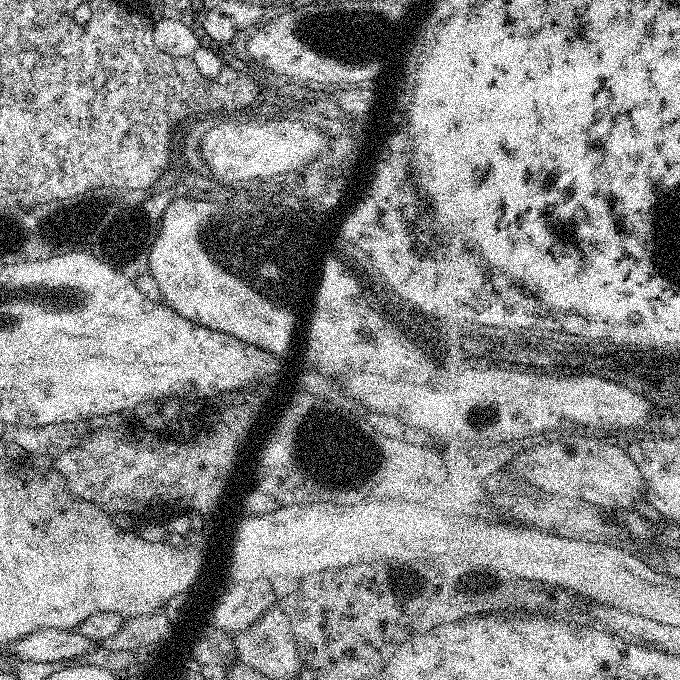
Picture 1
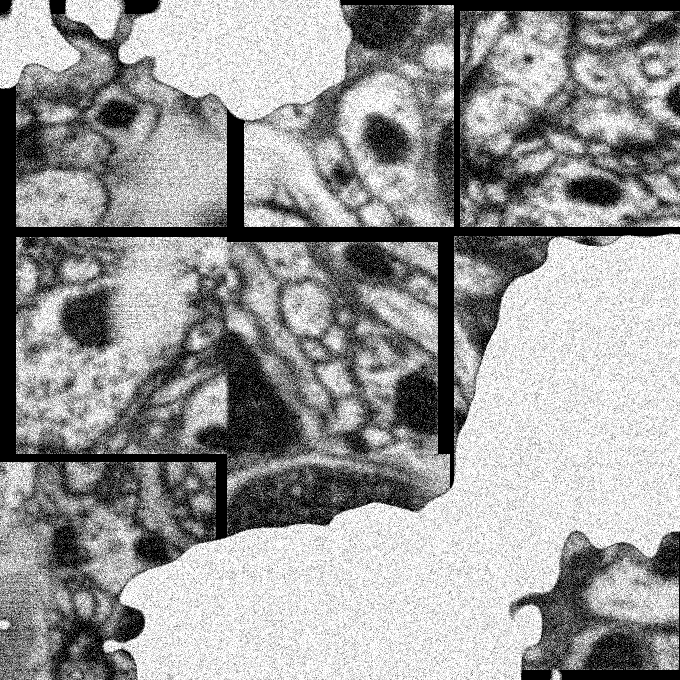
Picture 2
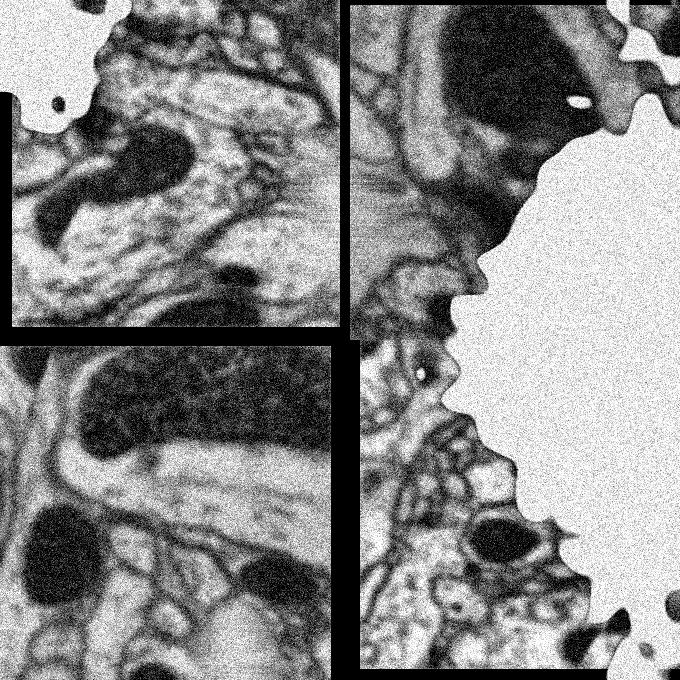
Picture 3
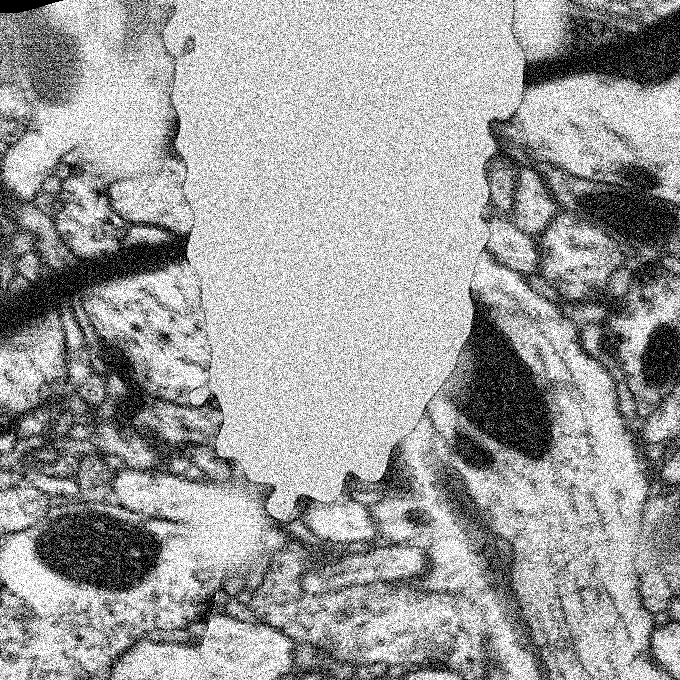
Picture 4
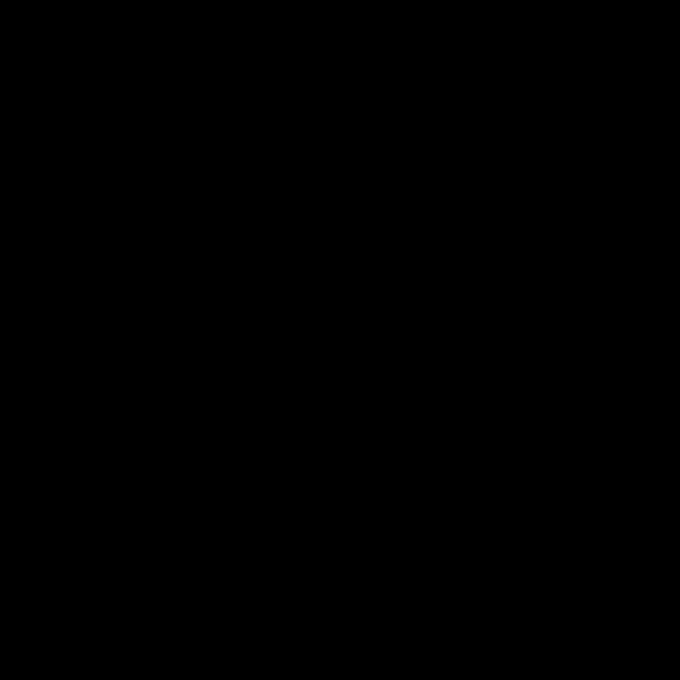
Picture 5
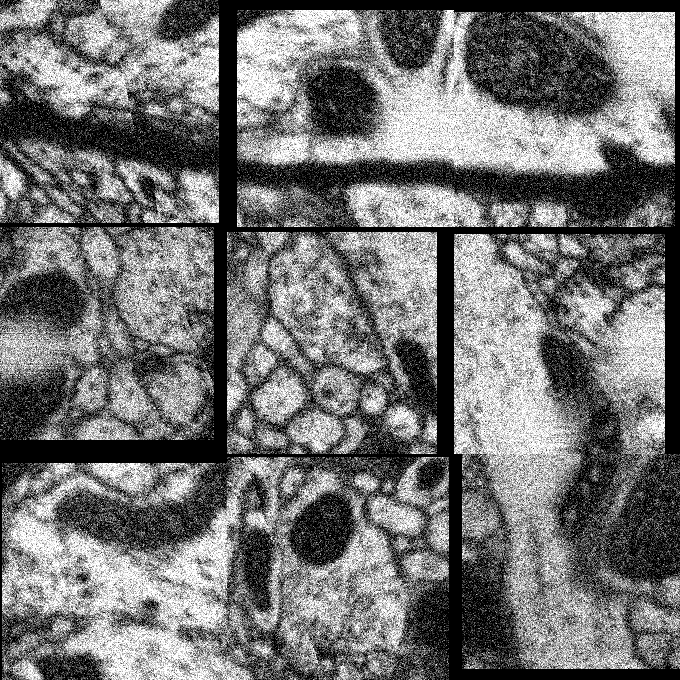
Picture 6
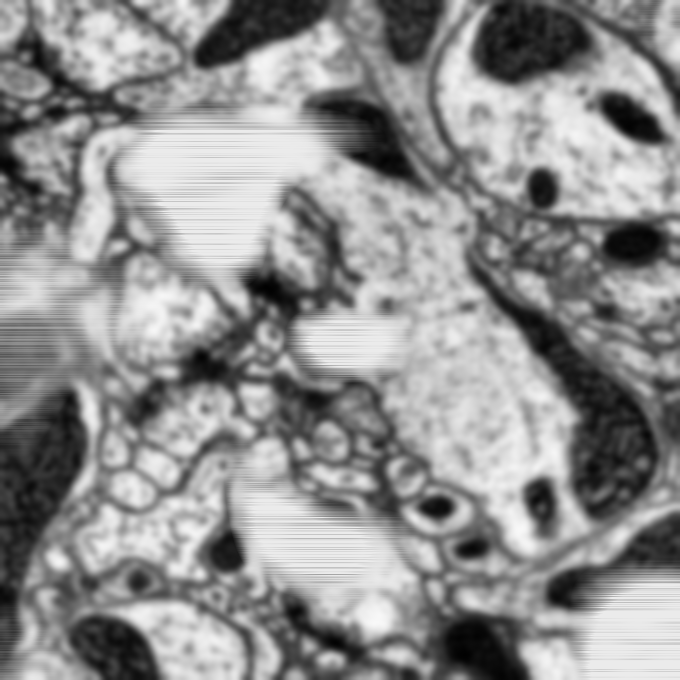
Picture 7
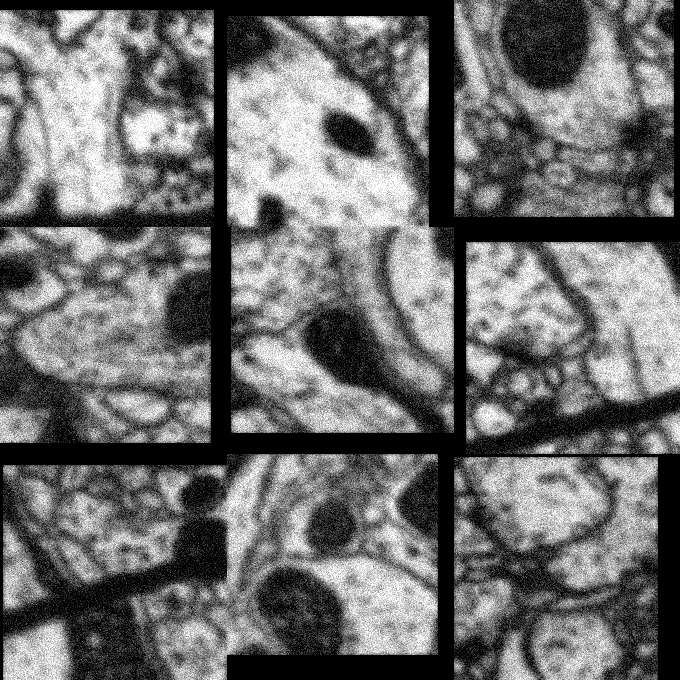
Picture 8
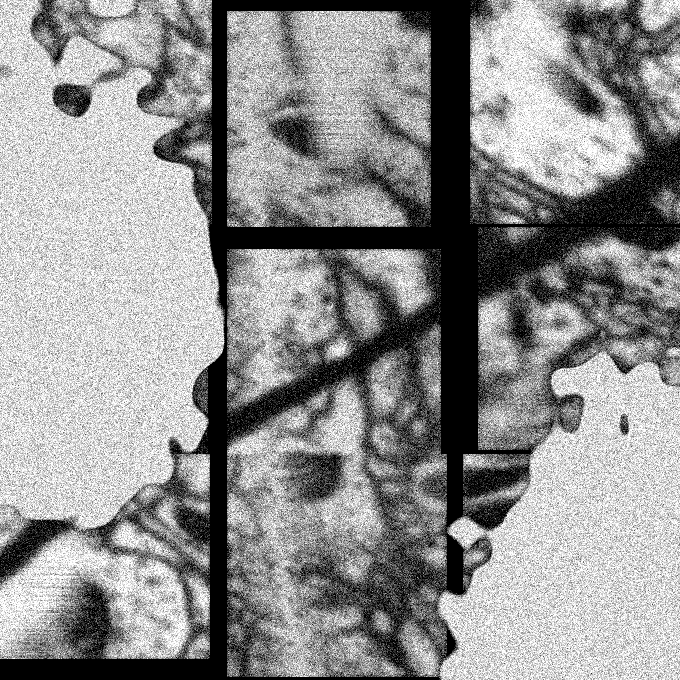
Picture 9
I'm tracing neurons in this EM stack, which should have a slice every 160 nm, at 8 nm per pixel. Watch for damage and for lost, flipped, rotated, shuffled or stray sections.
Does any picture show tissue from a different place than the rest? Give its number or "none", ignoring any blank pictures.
1

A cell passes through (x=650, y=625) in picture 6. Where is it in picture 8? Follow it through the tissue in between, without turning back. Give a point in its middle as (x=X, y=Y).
(x=142, y=407)

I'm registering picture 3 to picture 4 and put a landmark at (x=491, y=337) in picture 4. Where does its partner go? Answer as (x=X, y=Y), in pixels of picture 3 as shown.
(x=523, y=32)

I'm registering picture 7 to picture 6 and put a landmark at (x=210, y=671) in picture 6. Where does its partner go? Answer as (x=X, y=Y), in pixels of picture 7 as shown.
(x=220, y=627)

